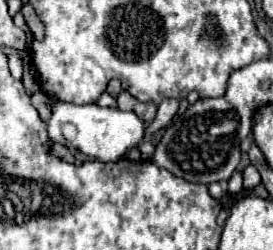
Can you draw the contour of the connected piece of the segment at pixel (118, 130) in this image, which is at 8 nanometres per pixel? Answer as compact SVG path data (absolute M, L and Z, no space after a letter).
M54 101L52 117L48 121L48 135L52 141L64 147L74 145L78 151L98 161L118 161L142 141L144 123L136 117L136 113L120 111L118 107L100 107L96 103L74 105L66 101Z

